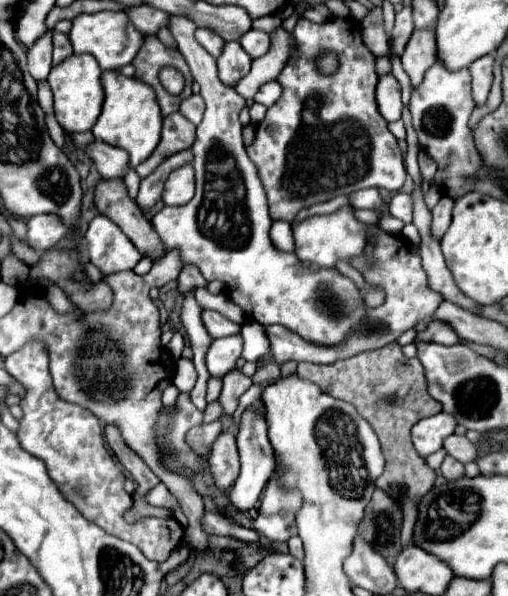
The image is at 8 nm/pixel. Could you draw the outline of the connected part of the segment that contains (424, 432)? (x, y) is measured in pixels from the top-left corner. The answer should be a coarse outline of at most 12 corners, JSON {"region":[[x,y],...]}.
{"region":[[445,411],[421,419],[411,431],[417,453],[439,451],[457,427]]}

